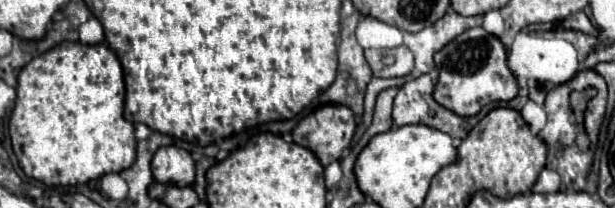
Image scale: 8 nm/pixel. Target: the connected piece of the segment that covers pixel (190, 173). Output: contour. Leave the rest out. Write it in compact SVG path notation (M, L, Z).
M175 145L159 147L151 161L151 169L159 183L189 187L195 181L195 161L191 153Z

